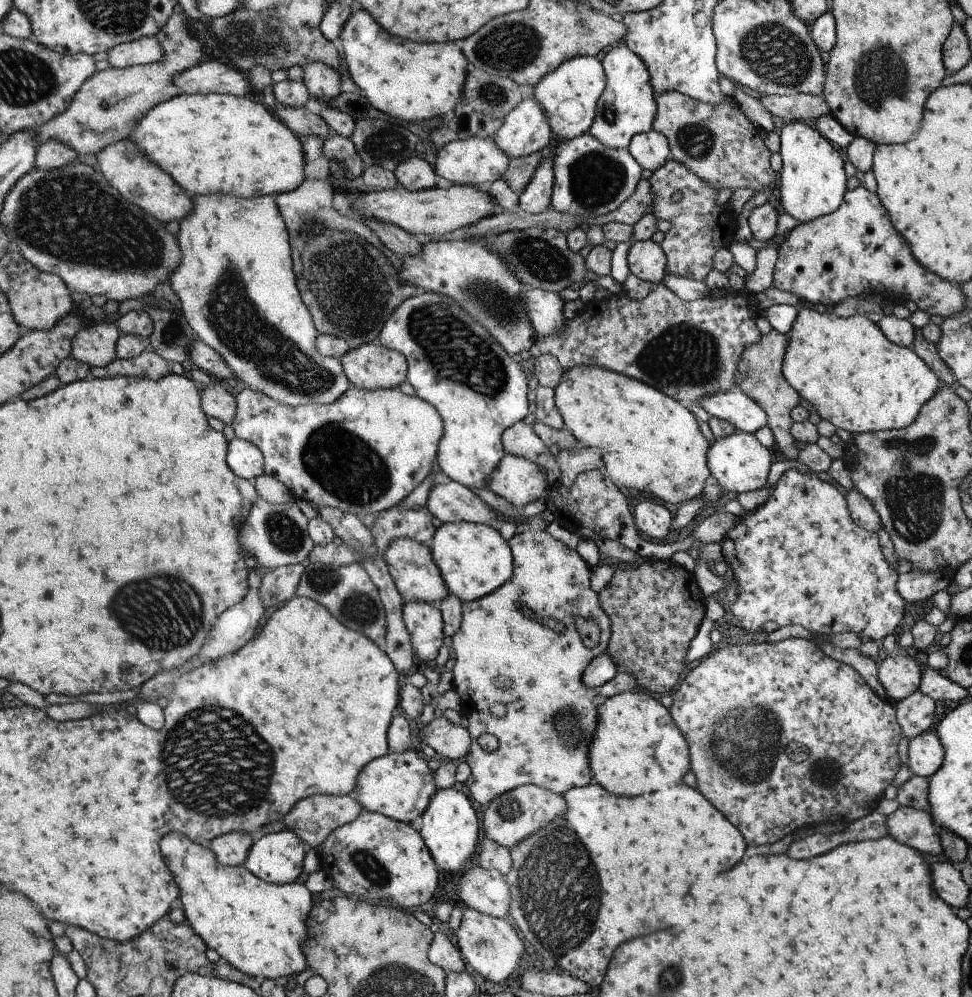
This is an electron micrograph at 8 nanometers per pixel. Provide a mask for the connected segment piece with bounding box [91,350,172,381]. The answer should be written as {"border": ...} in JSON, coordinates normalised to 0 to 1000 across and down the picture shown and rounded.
{"border":[[[149,351],[135,360],[119,360],[108,368],[94,368],[94,374],[99,380],[137,377],[164,382],[177,373],[176,366],[162,352]]]}

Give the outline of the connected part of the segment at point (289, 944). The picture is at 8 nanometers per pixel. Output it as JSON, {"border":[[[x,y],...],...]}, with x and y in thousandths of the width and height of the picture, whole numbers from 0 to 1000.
{"border":[[[181,834],[168,839],[162,848],[171,870],[186,893],[184,907],[189,914],[191,925],[207,938],[212,949],[222,953],[227,961],[241,971],[260,980],[294,984],[296,980],[310,976],[315,971],[315,960],[310,951],[317,941],[318,931],[314,923],[321,912],[321,899],[313,886],[277,886],[265,881],[252,868],[233,869],[221,860],[216,849],[208,849]]]}

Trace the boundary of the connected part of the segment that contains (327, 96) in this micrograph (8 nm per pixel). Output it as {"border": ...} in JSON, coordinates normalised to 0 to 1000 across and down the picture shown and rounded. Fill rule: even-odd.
{"border":[[[319,61],[312,66],[313,84],[318,88],[318,93],[325,100],[329,102],[337,102],[340,99],[343,99],[347,94],[350,94],[350,74],[345,68],[337,66],[334,62],[331,61]]]}

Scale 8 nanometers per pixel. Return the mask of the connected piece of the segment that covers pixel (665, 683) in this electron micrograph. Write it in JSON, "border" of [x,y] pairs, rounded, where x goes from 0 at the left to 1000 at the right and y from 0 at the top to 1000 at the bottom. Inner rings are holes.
{"border":[[[667,562],[645,572],[635,572],[630,582],[615,595],[616,607],[628,620],[629,639],[623,656],[630,661],[636,675],[649,676],[655,687],[671,696],[684,696],[698,686],[704,674],[706,655],[719,633],[726,614],[725,598],[716,579],[702,568],[687,563]]]}

